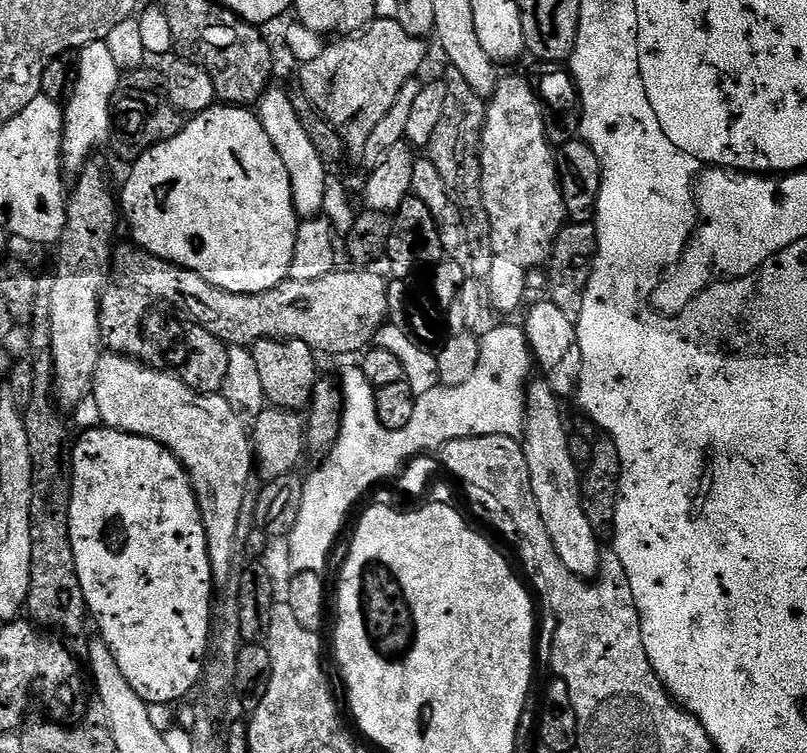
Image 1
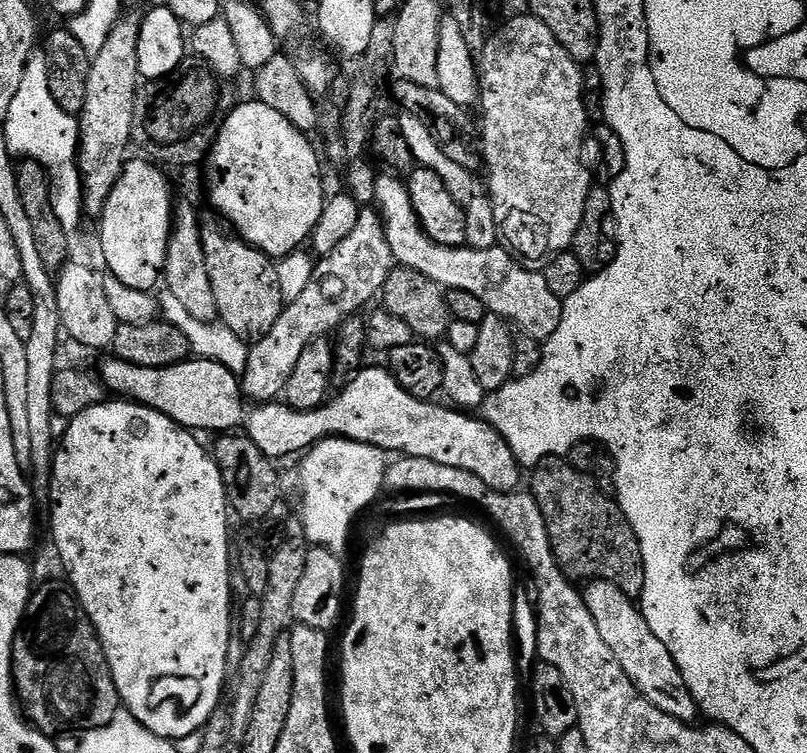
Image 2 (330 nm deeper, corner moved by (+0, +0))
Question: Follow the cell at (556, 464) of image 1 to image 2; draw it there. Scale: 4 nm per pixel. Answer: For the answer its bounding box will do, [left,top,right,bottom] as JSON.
[582,580,696,713]

